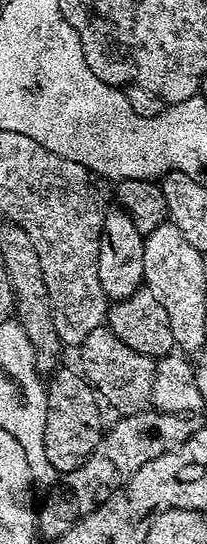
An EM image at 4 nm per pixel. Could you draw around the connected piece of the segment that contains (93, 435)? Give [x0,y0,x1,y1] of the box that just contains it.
[45,368,105,471]

